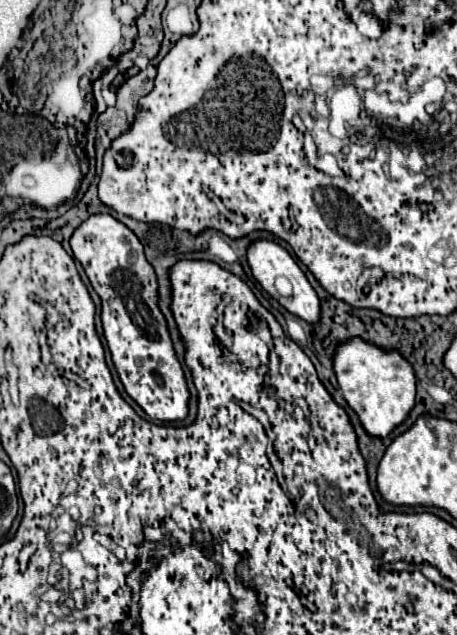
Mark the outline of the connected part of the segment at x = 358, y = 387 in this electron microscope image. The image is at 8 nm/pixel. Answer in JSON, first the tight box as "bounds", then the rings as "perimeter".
{"bounds":[335,337,415,437],"perimeter":[[[355,337],[337,347],[335,373],[347,405],[357,413],[361,427],[371,437],[387,437],[415,407],[415,373],[409,361],[395,351],[383,351]]]}

